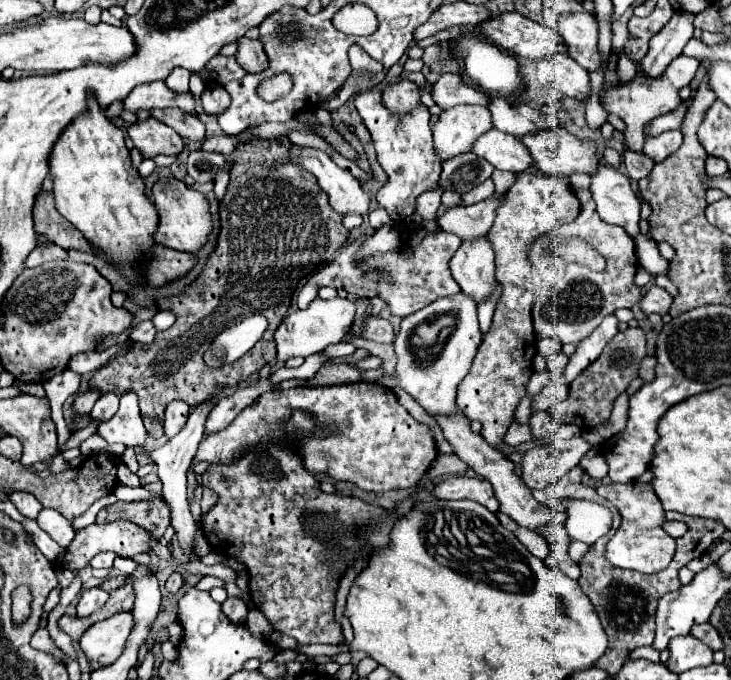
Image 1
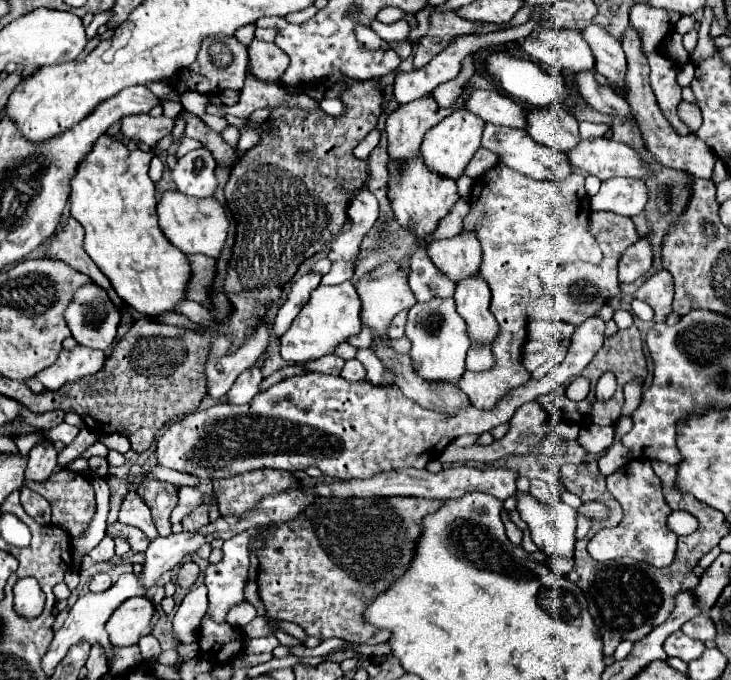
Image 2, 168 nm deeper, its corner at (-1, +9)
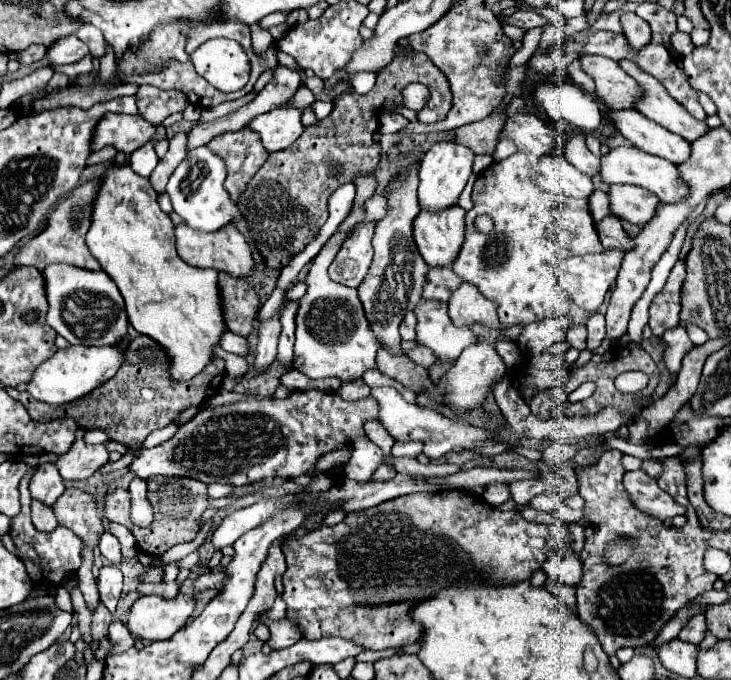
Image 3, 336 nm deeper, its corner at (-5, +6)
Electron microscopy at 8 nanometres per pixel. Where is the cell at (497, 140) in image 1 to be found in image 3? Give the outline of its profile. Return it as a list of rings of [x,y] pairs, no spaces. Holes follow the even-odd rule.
[[[542,157],[536,165],[536,185],[544,191],[574,199],[588,199],[594,193],[592,179],[564,157]]]

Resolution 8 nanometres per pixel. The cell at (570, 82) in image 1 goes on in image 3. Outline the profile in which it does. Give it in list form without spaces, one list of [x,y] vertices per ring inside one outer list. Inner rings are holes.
[[[628,109],[626,113],[610,111],[610,115],[612,115],[618,131],[628,141],[632,141],[632,145],[636,145],[638,149],[642,149],[650,155],[658,155],[674,165],[680,165],[682,161],[690,159],[692,149],[686,139],[670,133],[668,129],[650,121],[642,113]]]

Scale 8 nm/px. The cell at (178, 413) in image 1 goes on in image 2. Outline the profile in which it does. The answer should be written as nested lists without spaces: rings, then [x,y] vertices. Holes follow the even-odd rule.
[[[598,316],[588,318],[572,334],[572,344],[568,348],[564,362],[558,364],[554,370],[550,370],[542,380],[530,378],[526,386],[520,386],[518,390],[514,390],[514,394],[508,394],[490,412],[468,406],[466,410],[458,410],[458,414],[452,414],[452,416],[438,414],[418,406],[416,402],[406,398],[398,390],[398,386],[372,386],[366,380],[350,382],[342,376],[308,372],[270,386],[268,390],[252,398],[248,404],[236,406],[228,402],[218,402],[208,410],[192,412],[192,414],[186,414],[182,420],[170,422],[160,434],[160,438],[156,440],[158,464],[178,472],[188,472],[200,478],[208,478],[208,480],[230,478],[234,474],[242,474],[246,470],[256,470],[256,468],[282,468],[282,470],[296,472],[296,470],[306,470],[310,466],[316,466],[322,470],[324,476],[330,476],[336,480],[352,480],[352,478],[364,480],[388,470],[424,468],[430,460],[436,460],[454,438],[462,434],[488,432],[490,428],[502,422],[508,422],[516,412],[516,408],[522,406],[524,402],[536,400],[538,396],[548,394],[556,390],[560,384],[580,376],[580,372],[588,366],[590,358],[594,358],[594,354],[602,348],[602,344],[604,344],[604,320]]]

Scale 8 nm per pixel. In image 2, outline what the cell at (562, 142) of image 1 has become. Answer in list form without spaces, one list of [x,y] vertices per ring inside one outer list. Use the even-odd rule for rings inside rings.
[[[606,138],[580,140],[578,146],[566,152],[566,158],[572,168],[594,174],[600,180],[608,180],[614,176],[628,178],[648,176],[648,170],[640,156],[636,154],[636,150]]]

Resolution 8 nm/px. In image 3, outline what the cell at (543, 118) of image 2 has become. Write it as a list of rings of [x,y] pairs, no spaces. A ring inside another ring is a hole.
[[[572,133],[566,137],[566,149],[564,149],[564,157],[568,163],[572,163],[576,169],[580,169],[582,173],[586,173],[588,177],[598,175],[600,171],[600,157],[594,157],[586,143],[584,137],[578,133]]]

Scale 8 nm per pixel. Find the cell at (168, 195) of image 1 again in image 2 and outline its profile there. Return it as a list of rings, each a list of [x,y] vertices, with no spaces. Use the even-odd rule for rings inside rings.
[[[166,190],[162,192],[162,198],[158,202],[158,218],[160,218],[160,228],[164,236],[184,254],[200,252],[200,254],[218,258],[226,240],[228,218],[216,198],[194,198],[178,190]]]

